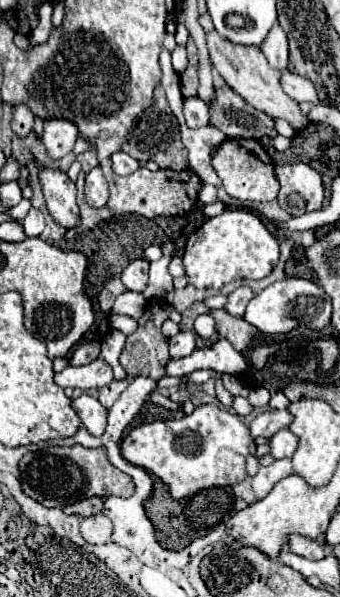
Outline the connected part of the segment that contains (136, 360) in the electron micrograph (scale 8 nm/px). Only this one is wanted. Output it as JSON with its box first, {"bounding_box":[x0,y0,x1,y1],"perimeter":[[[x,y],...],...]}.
{"bounding_box":[119,301,173,381],"perimeter":[[[149,301],[145,313],[143,313],[143,315],[139,317],[139,321],[137,321],[137,323],[139,323],[137,331],[127,337],[125,347],[123,347],[123,351],[121,351],[121,357],[119,357],[121,367],[123,367],[129,375],[145,375],[145,377],[151,377],[151,379],[155,379],[155,381],[159,381],[159,379],[165,375],[165,365],[167,365],[167,361],[169,361],[169,351],[167,351],[169,341],[167,341],[167,337],[161,333],[161,325],[163,325],[163,321],[169,319],[171,309],[173,309],[171,303],[169,303],[169,305],[161,305],[161,301]]]}

